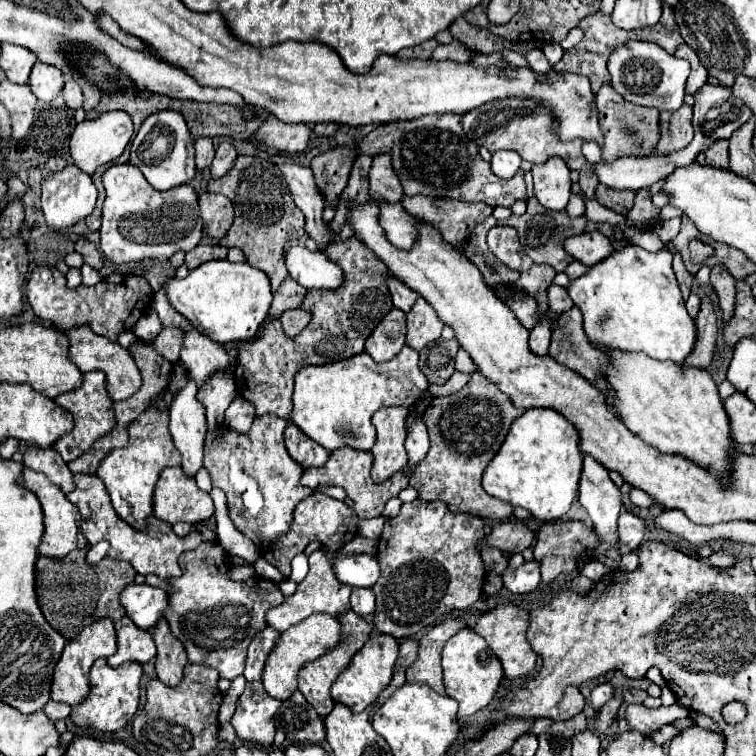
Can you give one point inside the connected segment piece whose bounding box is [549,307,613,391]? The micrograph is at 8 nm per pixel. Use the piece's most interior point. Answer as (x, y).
(569, 346)

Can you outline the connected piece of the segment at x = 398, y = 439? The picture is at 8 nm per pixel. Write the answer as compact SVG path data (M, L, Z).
M381 407L373 415L373 425L377 427L377 441L371 449L375 457L371 477L375 483L389 479L393 473L401 471L409 461L405 451L407 415L407 407Z

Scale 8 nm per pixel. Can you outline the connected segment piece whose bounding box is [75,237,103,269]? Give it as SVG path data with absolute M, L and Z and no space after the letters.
M79 237L77 243L75 243L75 251L79 251L85 259L87 265L91 265L93 269L101 269L103 267L103 257L101 257L101 251L85 237Z

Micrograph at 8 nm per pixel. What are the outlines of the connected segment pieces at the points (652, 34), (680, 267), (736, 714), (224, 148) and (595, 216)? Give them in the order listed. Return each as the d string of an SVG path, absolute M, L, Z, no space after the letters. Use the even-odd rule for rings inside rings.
M665 5L659 23L651 29L639 29L637 39L639 41L651 41L651 43L663 47L667 53L675 53L675 49L683 43L683 37L681 37L679 27L673 19L673 9L669 5Z
M673 255L673 271L675 271L675 277L677 277L679 285L681 285L681 293L687 299L689 297L689 291L691 291L693 279L691 279L691 273L685 269L685 265L681 261L681 255Z
M727 703L723 707L723 717L727 723L735 725L735 723L741 723L743 721L743 715L747 715L747 709L743 707L743 703Z
M229 141L221 143L221 145L217 147L217 155L215 155L213 165L211 165L211 177L213 177L213 179L223 177L223 175L233 167L235 157L237 157L235 147L233 147Z
M573 183L573 193L579 193L585 199L585 216L595 223L609 223L612 226L620 225L626 222L625 215L619 215L613 210L601 206L594 199L587 199L582 193L579 183Z

